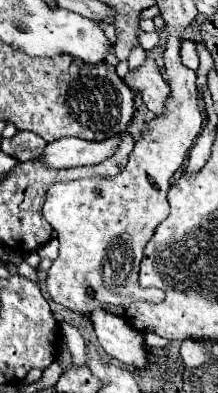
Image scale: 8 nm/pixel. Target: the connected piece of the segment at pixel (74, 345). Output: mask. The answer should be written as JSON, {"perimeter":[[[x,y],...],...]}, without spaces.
{"perimeter":[[[60,324],[60,332],[66,336],[66,344],[68,350],[72,354],[72,366],[82,366],[84,358],[86,358],[86,346],[84,346],[84,338],[80,336],[80,332],[76,328],[72,328],[70,324]]]}

